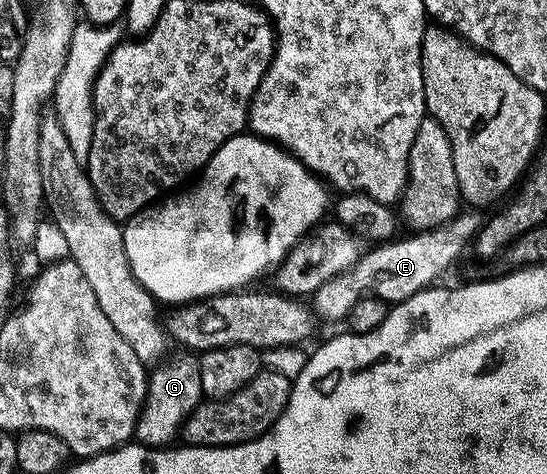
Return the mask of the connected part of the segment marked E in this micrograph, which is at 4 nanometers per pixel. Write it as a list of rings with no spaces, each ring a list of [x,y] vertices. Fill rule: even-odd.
[[[459,212],[443,226],[411,233],[411,238],[398,236],[367,249],[357,264],[348,268],[348,272],[340,272],[340,276],[332,276],[328,284],[320,284],[312,296],[315,315],[321,321],[323,318],[326,322],[341,323],[348,312],[352,312],[352,304],[361,298],[379,298],[397,304],[416,296],[416,292],[433,287],[437,283],[434,281],[468,250],[483,226],[484,218],[478,215],[481,213],[470,213],[474,214]]]

